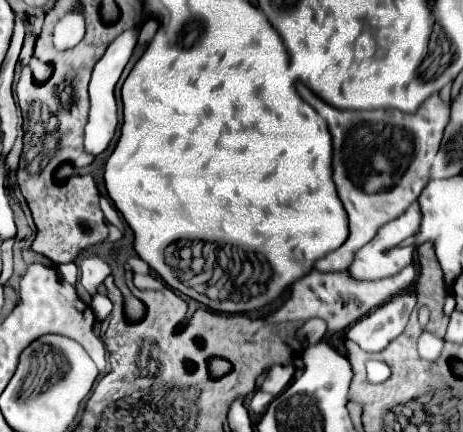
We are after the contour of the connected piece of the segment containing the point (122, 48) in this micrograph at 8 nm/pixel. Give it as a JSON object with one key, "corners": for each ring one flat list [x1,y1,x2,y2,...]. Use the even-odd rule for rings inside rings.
{"corners":[[125,30,121,36,117,36,109,48,105,50,103,58,95,64,93,74,91,74,91,82,89,82,89,100,91,100,91,110,89,110,89,122,85,126,85,152,91,156,99,156,101,152,107,150,107,146,111,144,115,130,117,130,117,102,115,102,115,84,123,72,123,68,127,66,133,48,137,44,137,30]]}

